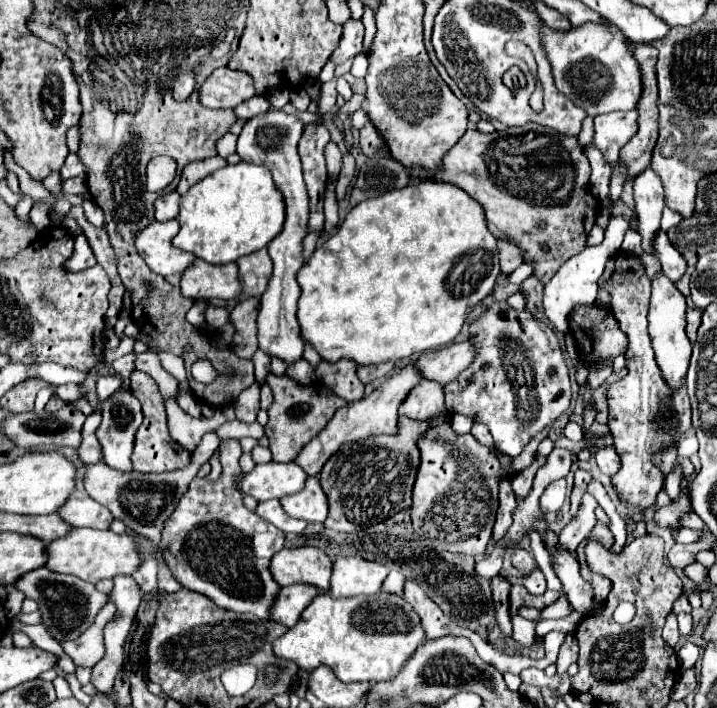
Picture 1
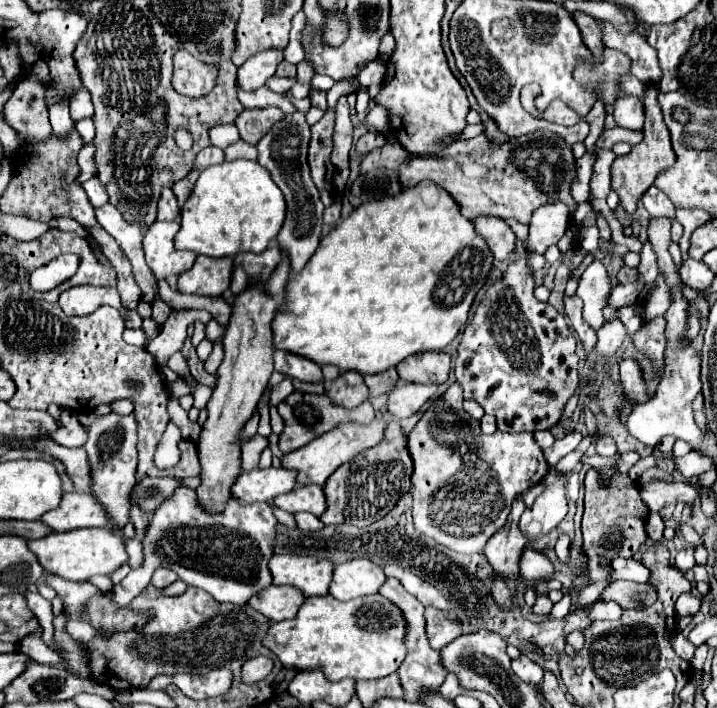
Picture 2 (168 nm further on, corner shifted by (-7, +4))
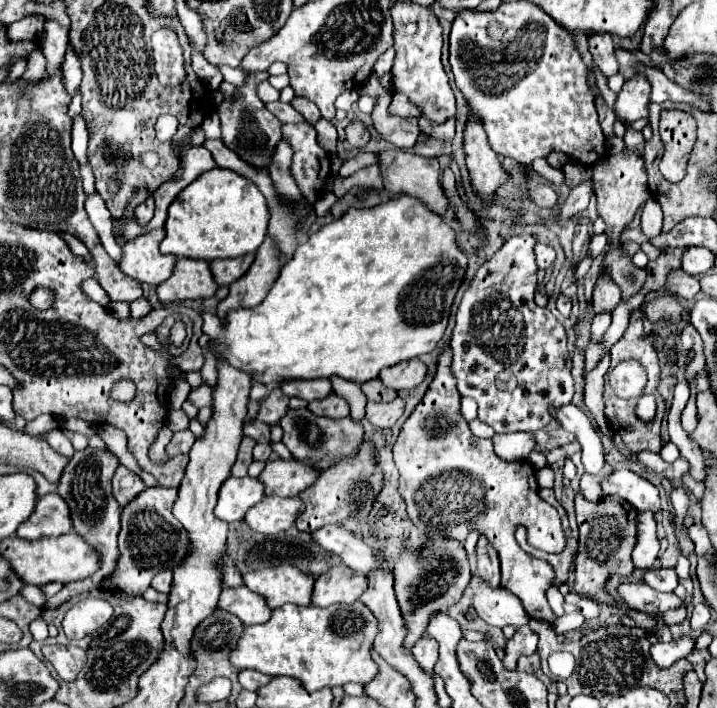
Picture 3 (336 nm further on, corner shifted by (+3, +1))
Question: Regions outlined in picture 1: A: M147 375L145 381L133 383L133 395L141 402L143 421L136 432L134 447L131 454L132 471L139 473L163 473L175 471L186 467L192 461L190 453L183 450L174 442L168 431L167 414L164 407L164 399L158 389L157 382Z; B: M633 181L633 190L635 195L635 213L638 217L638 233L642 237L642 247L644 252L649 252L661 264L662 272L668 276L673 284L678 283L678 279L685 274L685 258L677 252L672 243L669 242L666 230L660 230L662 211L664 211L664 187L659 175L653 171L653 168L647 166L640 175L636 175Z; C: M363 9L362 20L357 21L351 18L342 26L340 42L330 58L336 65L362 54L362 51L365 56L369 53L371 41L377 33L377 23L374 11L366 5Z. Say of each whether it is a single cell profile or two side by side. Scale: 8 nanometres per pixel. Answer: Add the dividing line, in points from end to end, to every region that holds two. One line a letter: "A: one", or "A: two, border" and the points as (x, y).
A: one
B: two, border (660, 230), (655, 234), (651, 242), (651, 254)
C: two, border (361, 20), (364, 27), (362, 37), (363, 50)

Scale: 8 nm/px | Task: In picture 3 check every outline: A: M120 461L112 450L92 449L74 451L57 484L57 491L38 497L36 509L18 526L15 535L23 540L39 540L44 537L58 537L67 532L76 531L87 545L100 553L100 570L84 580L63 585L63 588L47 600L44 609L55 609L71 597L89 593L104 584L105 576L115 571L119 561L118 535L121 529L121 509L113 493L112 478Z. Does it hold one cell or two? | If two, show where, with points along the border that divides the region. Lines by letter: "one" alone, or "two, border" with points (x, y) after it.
A: two, border (57, 491), (67, 503), (74, 529)

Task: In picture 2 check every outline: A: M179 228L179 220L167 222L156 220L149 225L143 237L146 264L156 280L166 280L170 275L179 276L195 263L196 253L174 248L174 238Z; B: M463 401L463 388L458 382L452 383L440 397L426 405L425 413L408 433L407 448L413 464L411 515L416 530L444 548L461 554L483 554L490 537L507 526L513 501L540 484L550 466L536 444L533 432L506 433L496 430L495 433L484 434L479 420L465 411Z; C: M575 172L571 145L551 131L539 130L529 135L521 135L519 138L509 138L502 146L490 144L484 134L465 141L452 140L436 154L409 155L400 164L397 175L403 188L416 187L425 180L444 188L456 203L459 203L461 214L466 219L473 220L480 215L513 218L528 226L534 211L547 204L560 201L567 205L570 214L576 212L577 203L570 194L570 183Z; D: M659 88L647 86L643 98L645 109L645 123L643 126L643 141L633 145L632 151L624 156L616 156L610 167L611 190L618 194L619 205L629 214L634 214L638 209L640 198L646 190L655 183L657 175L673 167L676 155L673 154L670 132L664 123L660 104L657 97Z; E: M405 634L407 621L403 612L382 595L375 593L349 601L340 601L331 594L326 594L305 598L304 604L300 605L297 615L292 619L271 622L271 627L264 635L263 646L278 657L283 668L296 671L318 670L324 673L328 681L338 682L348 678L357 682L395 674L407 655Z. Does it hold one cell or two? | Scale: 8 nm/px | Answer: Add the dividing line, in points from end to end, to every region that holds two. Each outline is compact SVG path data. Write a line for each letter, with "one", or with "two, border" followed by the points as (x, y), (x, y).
A: one
B: one
C: one
D: one
E: one

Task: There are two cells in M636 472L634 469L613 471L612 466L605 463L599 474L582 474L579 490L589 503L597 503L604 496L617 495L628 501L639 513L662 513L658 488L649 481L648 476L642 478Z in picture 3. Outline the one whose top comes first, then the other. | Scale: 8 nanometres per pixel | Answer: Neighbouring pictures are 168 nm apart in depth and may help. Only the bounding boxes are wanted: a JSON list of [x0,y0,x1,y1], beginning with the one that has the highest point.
[[579,463,613,503],[602,469,662,513]]

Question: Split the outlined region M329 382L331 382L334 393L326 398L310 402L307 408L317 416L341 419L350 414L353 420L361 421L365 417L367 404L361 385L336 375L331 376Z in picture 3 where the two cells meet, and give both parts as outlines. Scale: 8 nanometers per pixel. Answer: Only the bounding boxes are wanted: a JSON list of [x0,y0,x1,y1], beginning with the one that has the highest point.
[[329,375,367,421],[307,394,350,418]]

